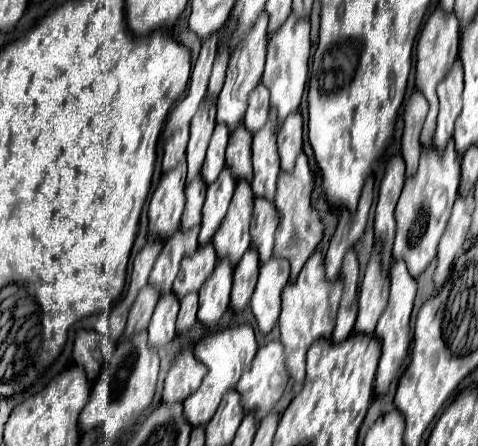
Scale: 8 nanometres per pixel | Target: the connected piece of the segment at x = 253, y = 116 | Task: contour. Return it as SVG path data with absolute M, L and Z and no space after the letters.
M259 83L249 97L249 109L245 115L247 131L255 135L267 123L267 117L269 117L269 89L263 83Z

